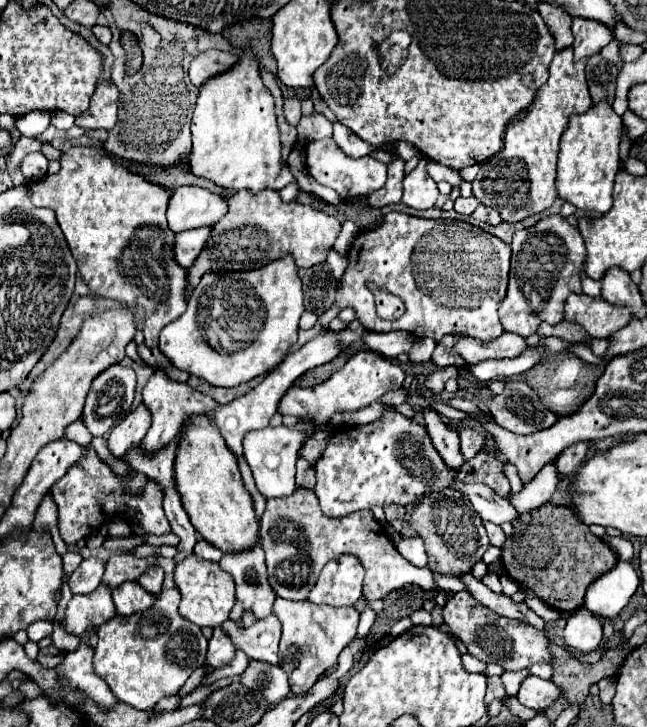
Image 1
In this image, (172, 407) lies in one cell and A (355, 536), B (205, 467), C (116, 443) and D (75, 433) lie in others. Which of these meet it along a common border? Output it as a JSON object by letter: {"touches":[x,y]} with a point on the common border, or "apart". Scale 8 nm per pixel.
{"A":"apart","B":{"touches":[190,416]},"C":{"touches":[151,420]},"D":"apart"}

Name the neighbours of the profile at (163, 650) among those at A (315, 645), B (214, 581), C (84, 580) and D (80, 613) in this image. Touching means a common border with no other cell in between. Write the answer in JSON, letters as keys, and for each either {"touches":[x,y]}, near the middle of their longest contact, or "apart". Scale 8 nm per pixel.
{"A":"apart","B":{"touches":[182,614]},"C":"apart","D":{"touches":[106,620]}}

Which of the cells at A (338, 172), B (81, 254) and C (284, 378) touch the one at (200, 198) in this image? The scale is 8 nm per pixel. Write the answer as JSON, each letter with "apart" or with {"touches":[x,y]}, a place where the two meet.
{"A":"apart","B":{"touches":[166,217]},"C":"apart"}

